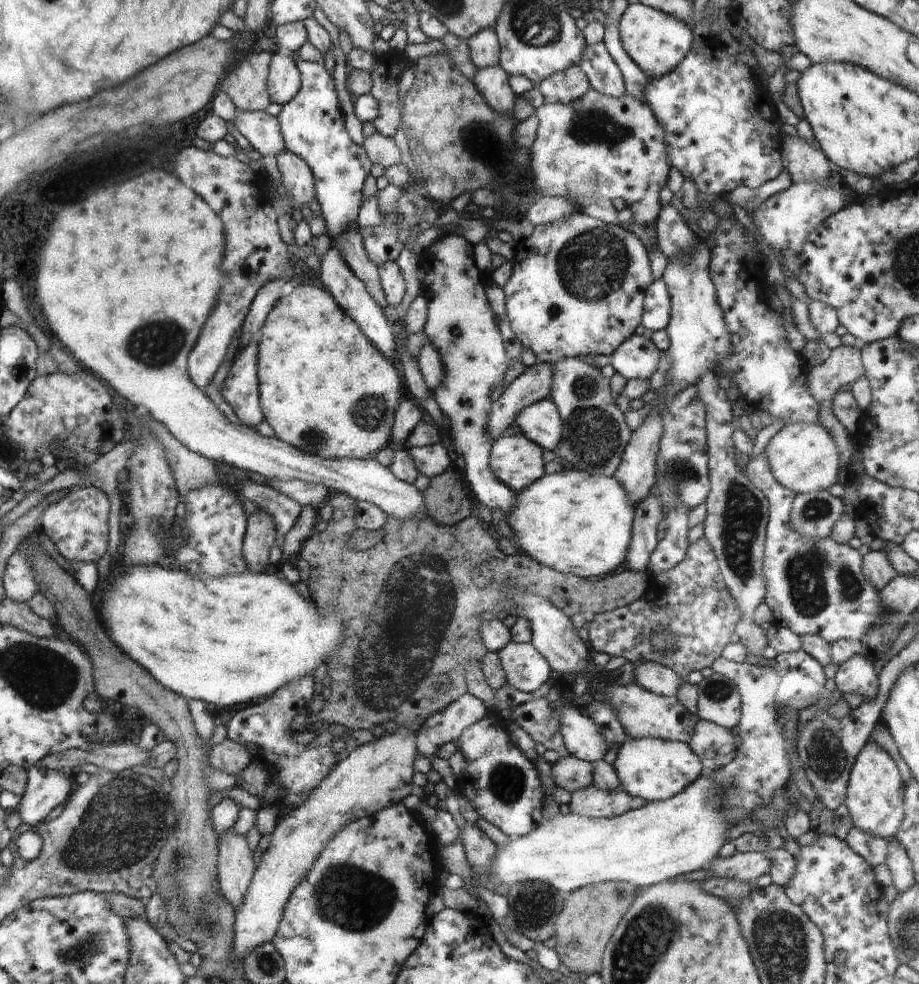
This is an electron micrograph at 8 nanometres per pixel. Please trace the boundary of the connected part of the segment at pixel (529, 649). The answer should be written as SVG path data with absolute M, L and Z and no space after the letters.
M510 641L498 656L507 674L507 682L518 690L533 693L548 679L553 672L548 661L530 643Z

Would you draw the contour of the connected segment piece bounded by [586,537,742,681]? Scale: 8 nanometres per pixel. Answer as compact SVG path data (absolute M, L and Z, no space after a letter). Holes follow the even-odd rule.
M706 537L689 544L686 556L680 564L657 575L647 572L645 593L637 601L605 613L591 615L590 621L586 624L590 638L588 645L591 650L606 653L611 658L623 656L628 662L652 661L666 665L668 668L674 669L674 672L677 672L678 676L686 681L692 670L702 670L718 660L720 650L724 650L724 646L730 642L732 628L737 626L736 622L740 622L742 619L740 605L729 591L720 570L717 555ZM661 631L669 633L671 637L669 652L662 652L654 647L653 636Z

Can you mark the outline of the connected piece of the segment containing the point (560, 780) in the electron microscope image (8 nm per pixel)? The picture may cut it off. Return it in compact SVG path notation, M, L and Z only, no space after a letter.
M570 754L551 764L555 786L571 793L592 785L593 772L593 763Z

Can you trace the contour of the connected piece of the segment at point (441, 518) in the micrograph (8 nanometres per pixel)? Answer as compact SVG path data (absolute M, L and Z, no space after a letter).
M454 465L441 475L432 477L423 494L426 514L443 526L456 526L460 520L470 516L472 504L468 490L464 486L460 470L456 472Z

